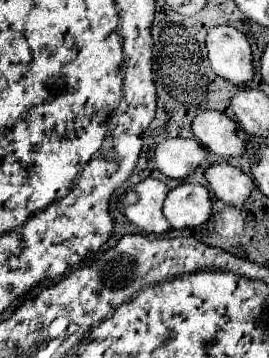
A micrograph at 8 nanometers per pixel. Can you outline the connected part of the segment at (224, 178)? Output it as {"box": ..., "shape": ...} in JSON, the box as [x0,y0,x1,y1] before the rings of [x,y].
{"box":[204,162,252,206],"shape":[[[214,162],[206,168],[204,178],[208,180],[212,192],[218,200],[234,206],[242,206],[252,192],[252,180],[236,166],[226,162]]]}

